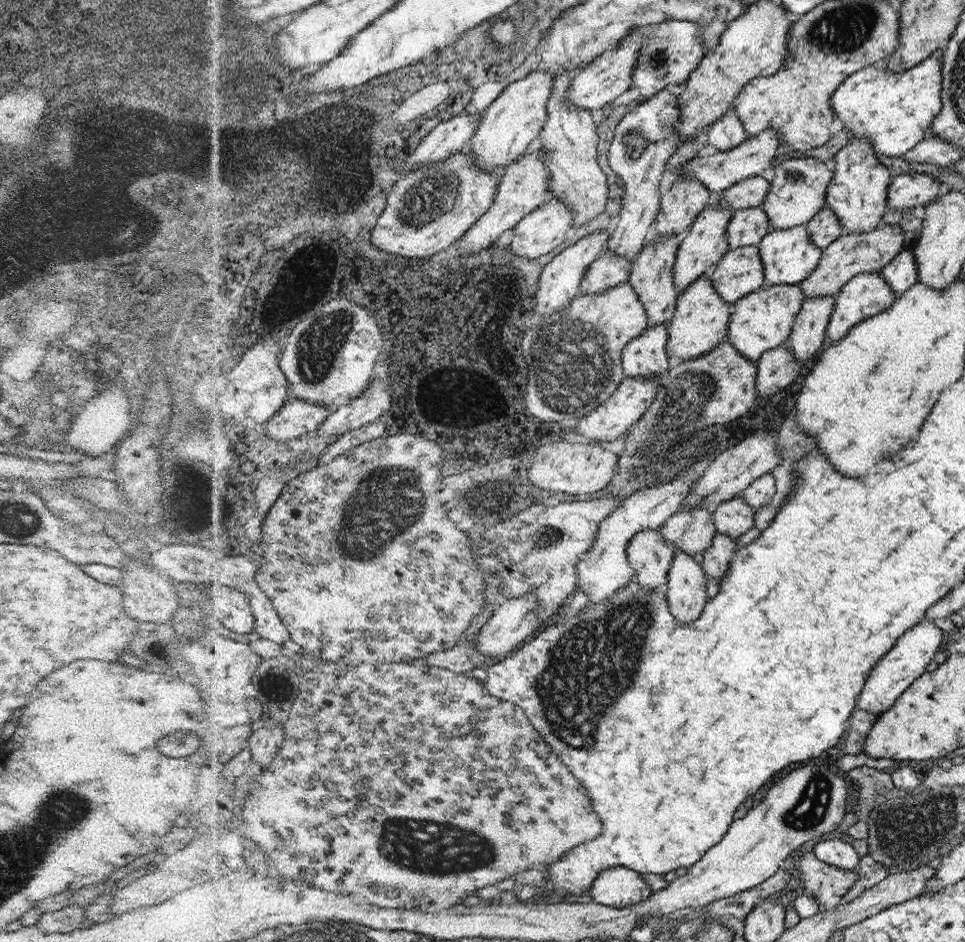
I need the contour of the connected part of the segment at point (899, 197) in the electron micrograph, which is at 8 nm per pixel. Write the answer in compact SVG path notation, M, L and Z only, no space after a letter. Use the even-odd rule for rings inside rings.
M900 174L888 191L890 210L902 212L928 206L944 191L938 178L930 174Z

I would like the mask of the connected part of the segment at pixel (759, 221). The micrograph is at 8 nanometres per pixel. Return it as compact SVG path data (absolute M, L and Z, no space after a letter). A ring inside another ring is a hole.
M760 207L733 212L733 218L726 231L730 250L758 246L769 235L769 226L769 216Z

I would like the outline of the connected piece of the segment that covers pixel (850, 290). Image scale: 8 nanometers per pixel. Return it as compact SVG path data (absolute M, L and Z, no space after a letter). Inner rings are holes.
M878 272L856 275L841 288L836 297L837 302L834 304L833 317L829 320L829 328L826 331L832 342L844 339L854 326L864 322L870 316L886 312L896 302L898 294L890 288L885 277Z

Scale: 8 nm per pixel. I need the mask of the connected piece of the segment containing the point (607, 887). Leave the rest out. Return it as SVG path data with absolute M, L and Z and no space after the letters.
M610 867L598 873L588 893L595 903L621 909L648 899L652 889L634 869Z

